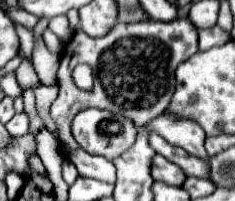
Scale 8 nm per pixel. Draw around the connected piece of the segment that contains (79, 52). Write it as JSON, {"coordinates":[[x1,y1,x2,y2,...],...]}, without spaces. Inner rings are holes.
{"coordinates":[[176,18,172,22,136,22,136,24,116,24,108,34,100,36,100,38,92,38,80,30,76,30,76,34,68,40,68,44,64,46,64,54,60,58,60,70,58,70,58,86,60,86,60,94,56,98,56,102,50,108,52,118,56,120,58,128,60,128,60,138,62,138,62,152,66,158,70,158,74,162,74,166,78,168,80,176,86,178,96,178,108,184,114,184,116,180,116,168,112,162,102,156,91,155,84,151,72,138,70,126,74,116,80,110,86,110,88,106,92,108,102,108,102,110,112,110,112,112,120,112,124,116,128,116,138,128,142,128,144,124,148,124,150,120,154,120,156,116,160,116,160,112,164,112,172,100,172,92,174,92,174,72,178,68,178,64,182,64,184,60,188,60,192,54,198,52,198,30,190,24,188,18],[78,64,88,64,94,72,94,88,90,92,80,90,74,80,72,80,72,70]]}

